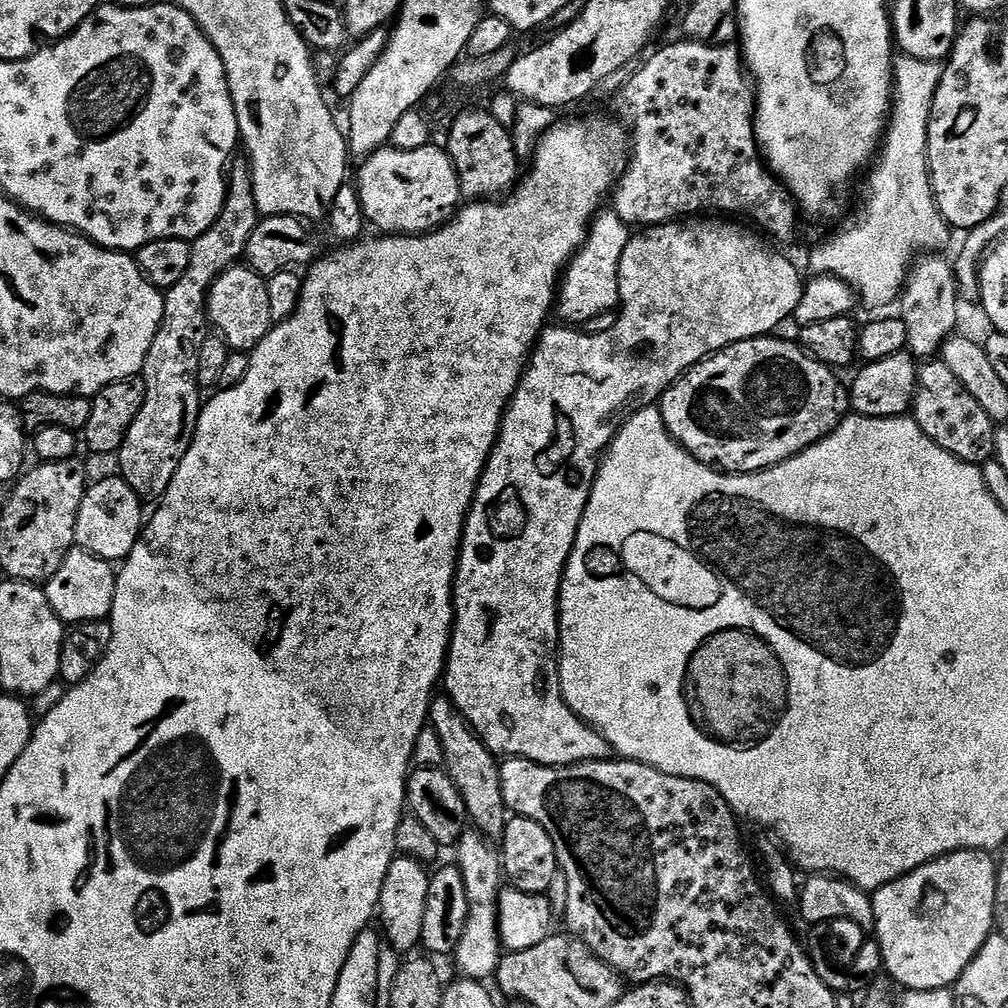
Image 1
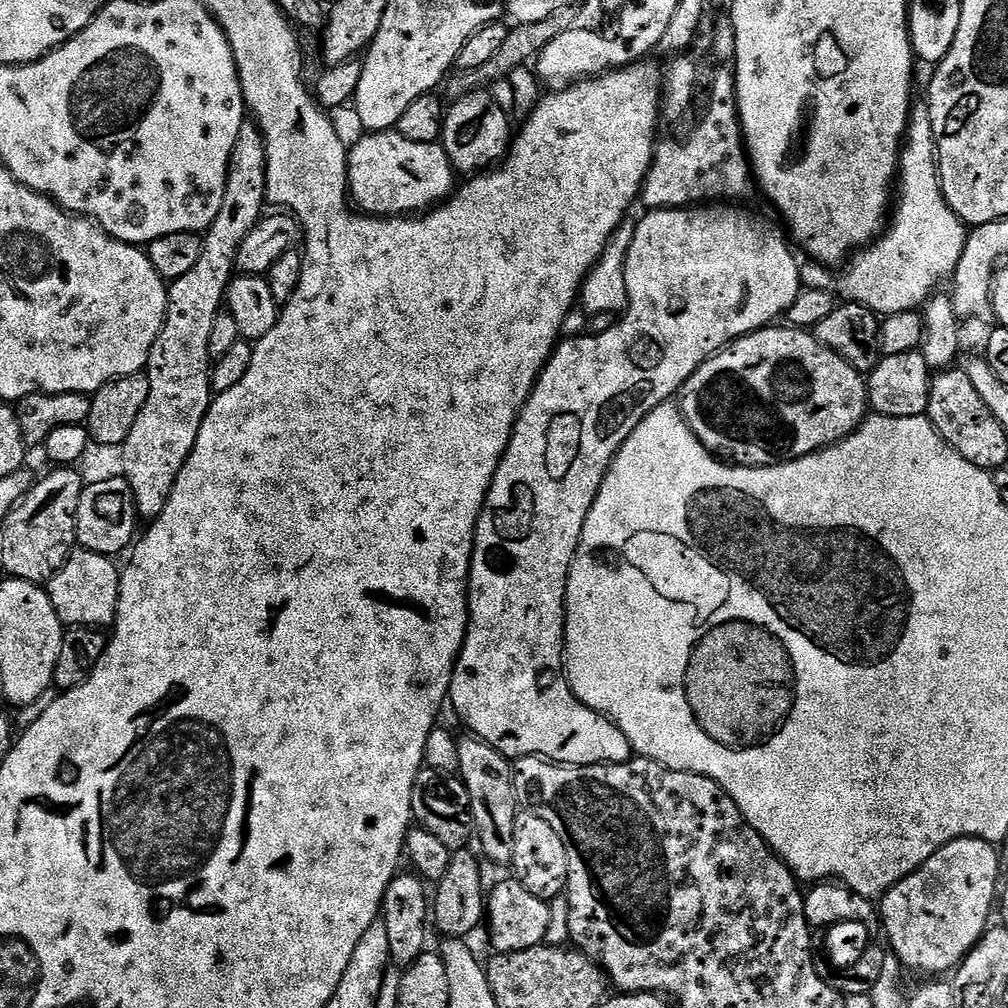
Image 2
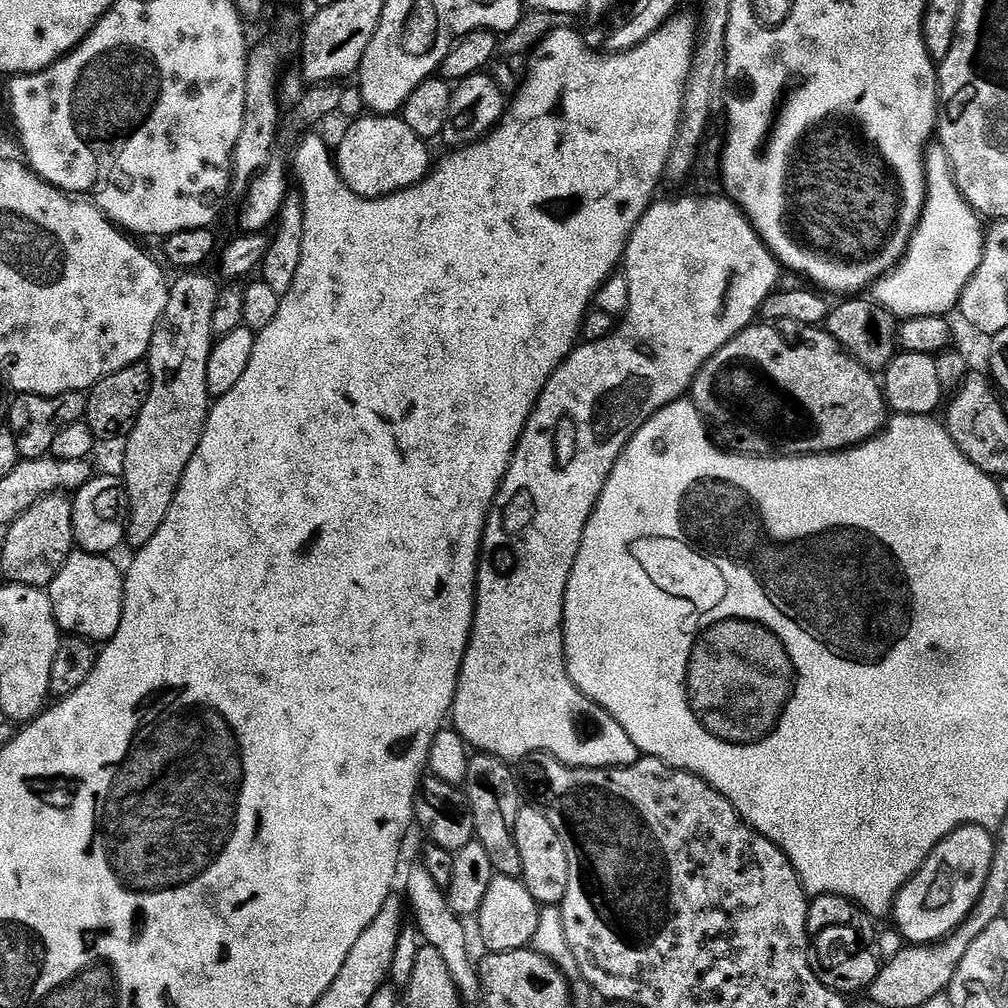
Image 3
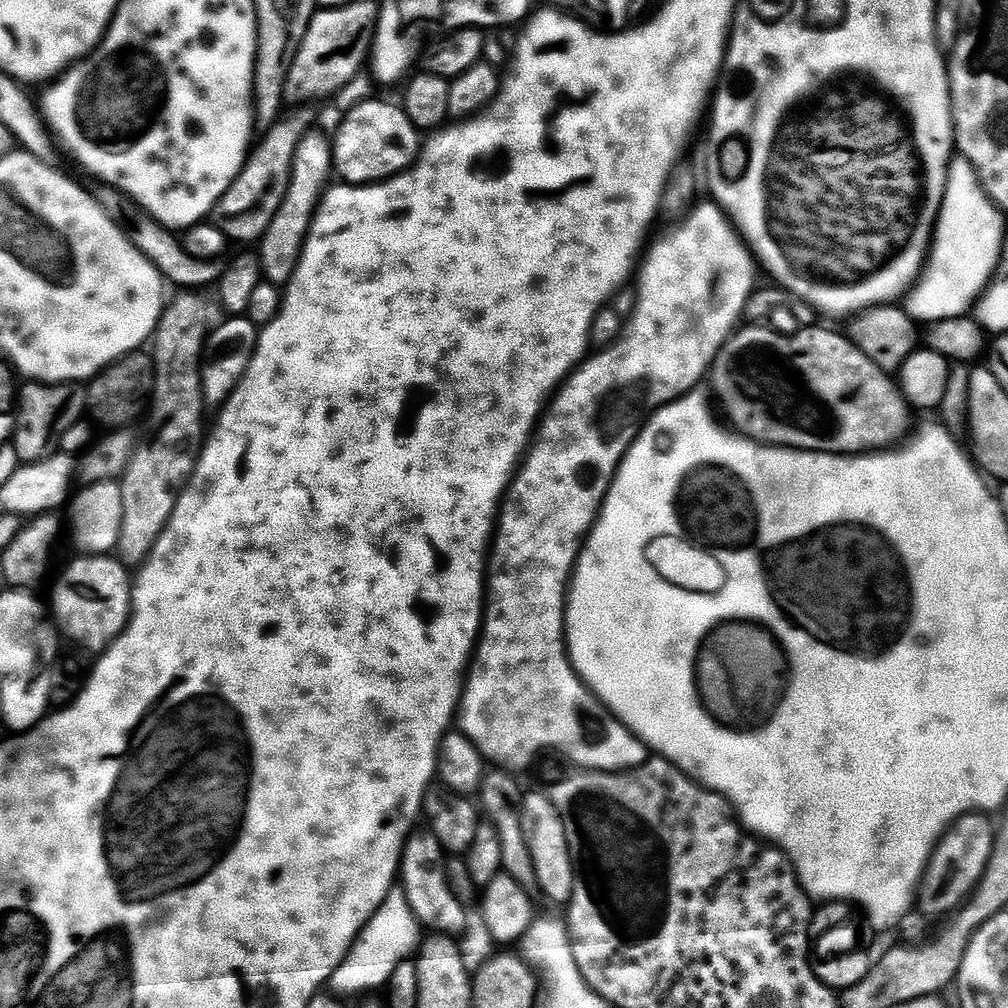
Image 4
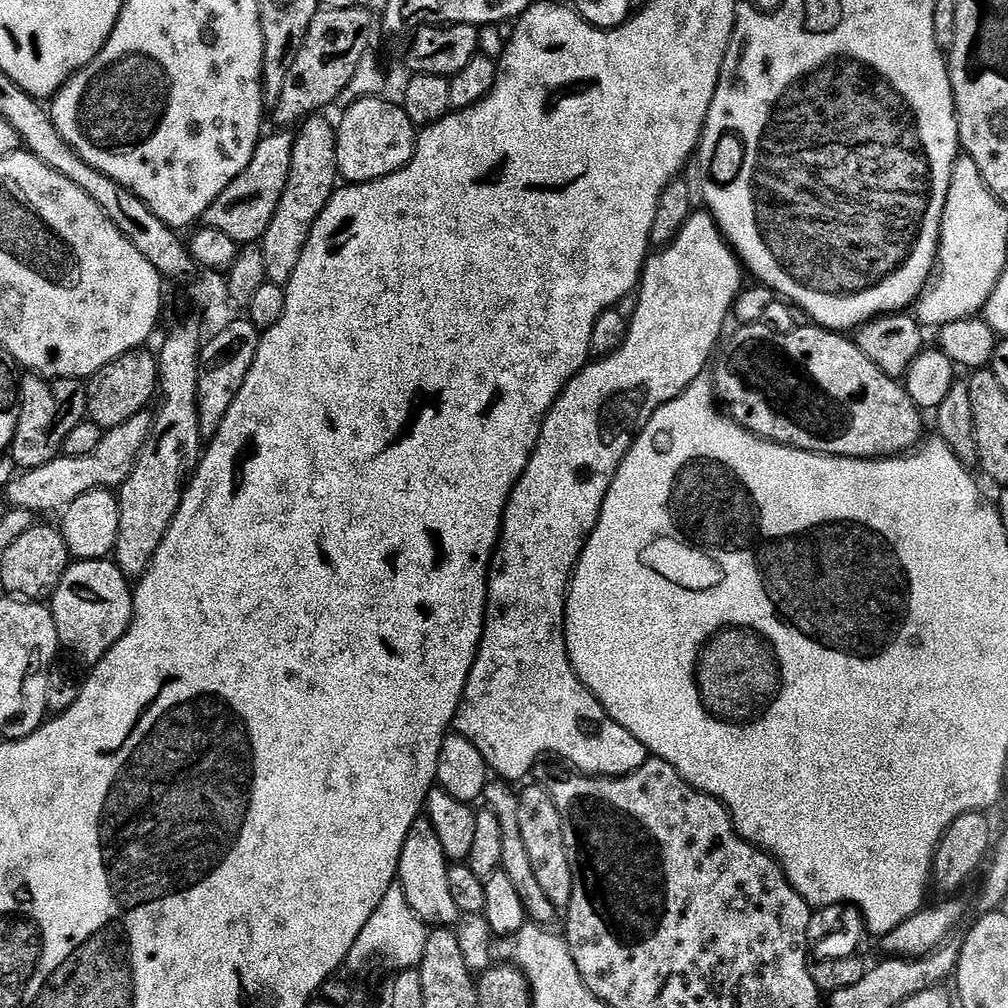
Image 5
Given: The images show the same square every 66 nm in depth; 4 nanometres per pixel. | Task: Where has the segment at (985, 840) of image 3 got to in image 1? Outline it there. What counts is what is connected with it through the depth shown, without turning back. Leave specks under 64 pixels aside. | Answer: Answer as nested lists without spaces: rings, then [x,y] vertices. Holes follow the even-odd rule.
[[[967,848],[961,852],[946,852],[937,860],[931,860],[928,864],[923,864],[918,870],[914,870],[910,875],[898,878],[894,882],[890,882],[886,886],[875,889],[871,893],[875,916],[875,937],[881,946],[883,955],[883,967],[885,973],[898,985],[902,985],[903,989],[912,991],[914,989],[942,989],[953,987],[961,974],[965,972],[966,966],[974,959],[978,950],[991,936],[995,927],[996,912],[996,870],[998,867],[995,859],[991,860],[988,852],[975,852],[973,848]]]

